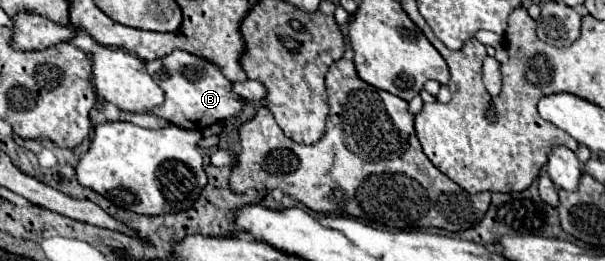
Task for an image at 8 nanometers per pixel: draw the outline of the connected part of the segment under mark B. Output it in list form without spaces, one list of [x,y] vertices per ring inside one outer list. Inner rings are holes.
[[[174,49],[170,55],[148,61],[146,65],[148,65],[148,73],[156,77],[156,83],[166,93],[164,103],[158,105],[152,113],[162,119],[168,119],[170,123],[182,129],[204,131],[214,123],[240,115],[244,109],[244,99],[232,91],[232,81],[228,81],[222,75],[222,71],[204,57]]]

